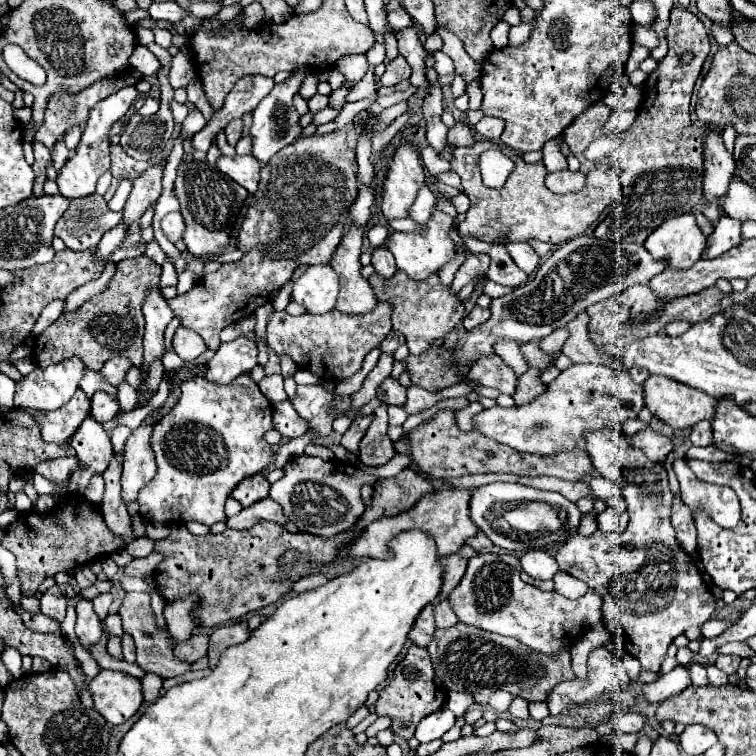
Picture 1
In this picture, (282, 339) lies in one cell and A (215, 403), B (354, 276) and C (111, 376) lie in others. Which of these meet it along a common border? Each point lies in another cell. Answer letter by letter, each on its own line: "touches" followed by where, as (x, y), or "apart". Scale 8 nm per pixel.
A: apart
B: touches (357, 314)
C: apart

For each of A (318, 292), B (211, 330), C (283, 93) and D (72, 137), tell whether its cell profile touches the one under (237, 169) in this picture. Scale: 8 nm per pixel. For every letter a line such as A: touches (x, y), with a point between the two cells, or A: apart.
A: apart
B: touches (258, 180)
C: touches (256, 159)
D: apart

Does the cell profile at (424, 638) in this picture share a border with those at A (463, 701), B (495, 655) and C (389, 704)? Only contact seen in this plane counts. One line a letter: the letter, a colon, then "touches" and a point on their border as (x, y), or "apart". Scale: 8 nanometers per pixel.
A: apart
B: touches (432, 638)
C: touches (419, 646)

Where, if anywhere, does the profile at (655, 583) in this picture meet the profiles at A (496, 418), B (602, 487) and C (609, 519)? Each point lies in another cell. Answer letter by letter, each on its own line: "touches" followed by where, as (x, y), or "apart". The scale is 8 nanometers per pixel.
A: touches (597, 430)
B: touches (611, 480)
C: touches (617, 532)

